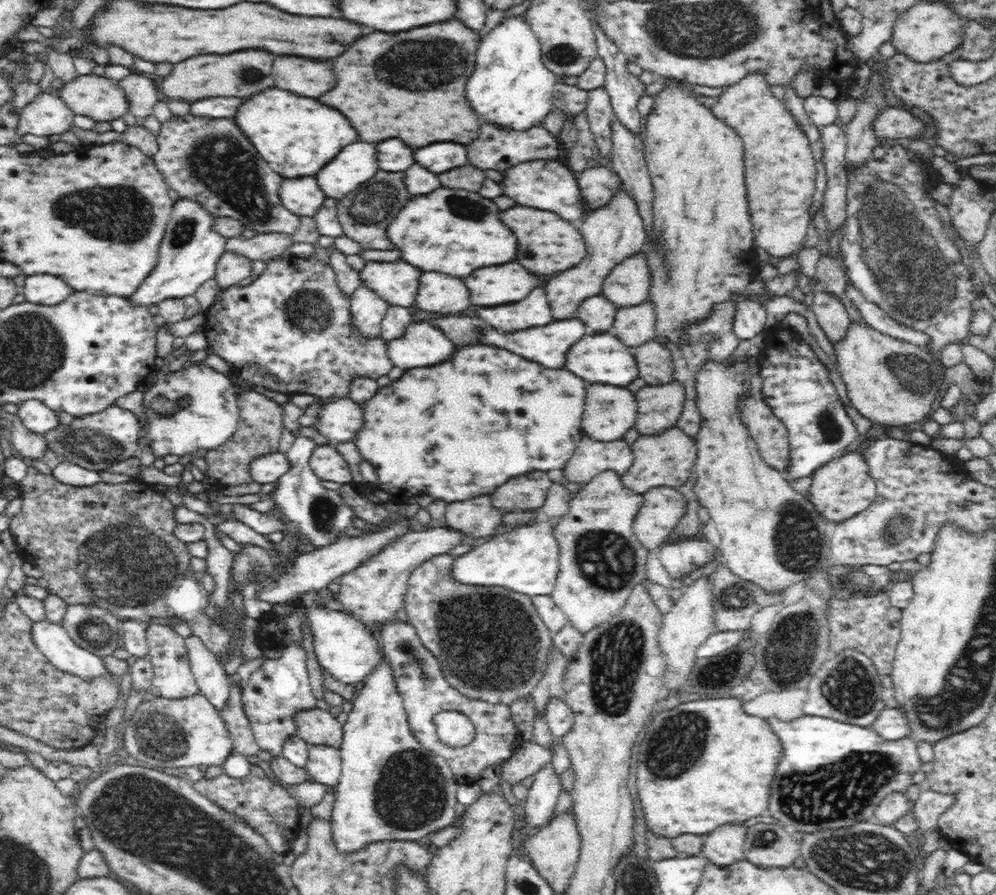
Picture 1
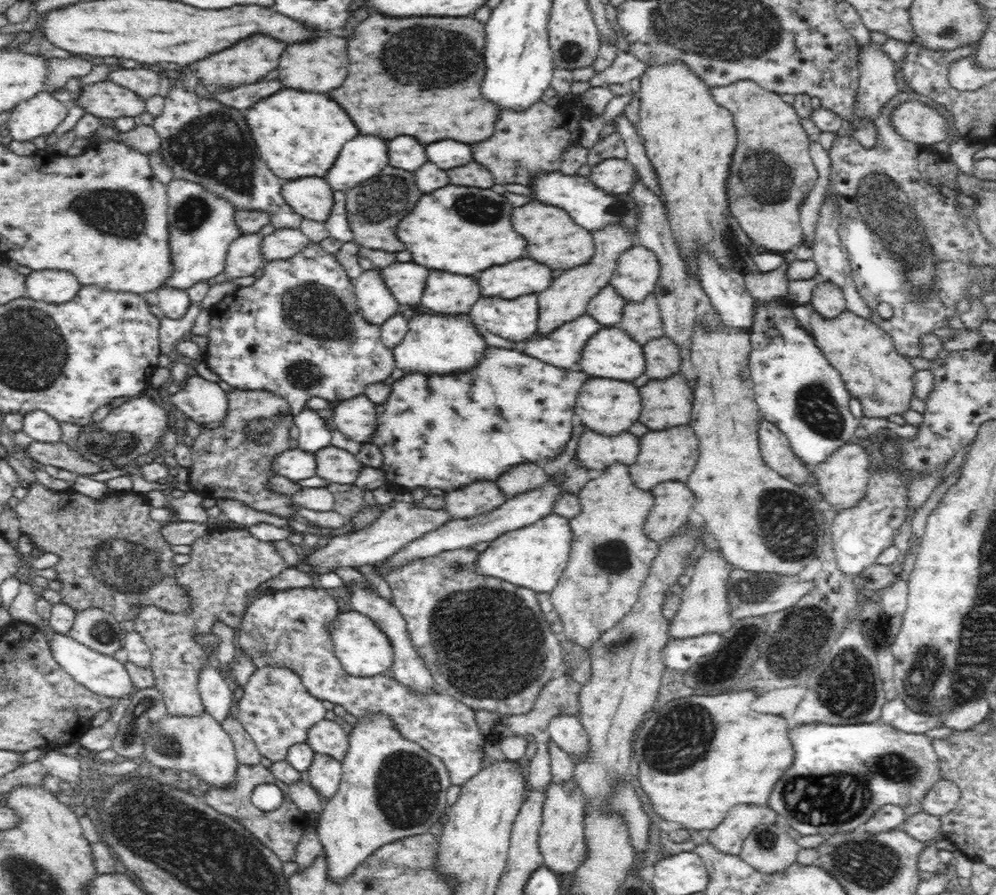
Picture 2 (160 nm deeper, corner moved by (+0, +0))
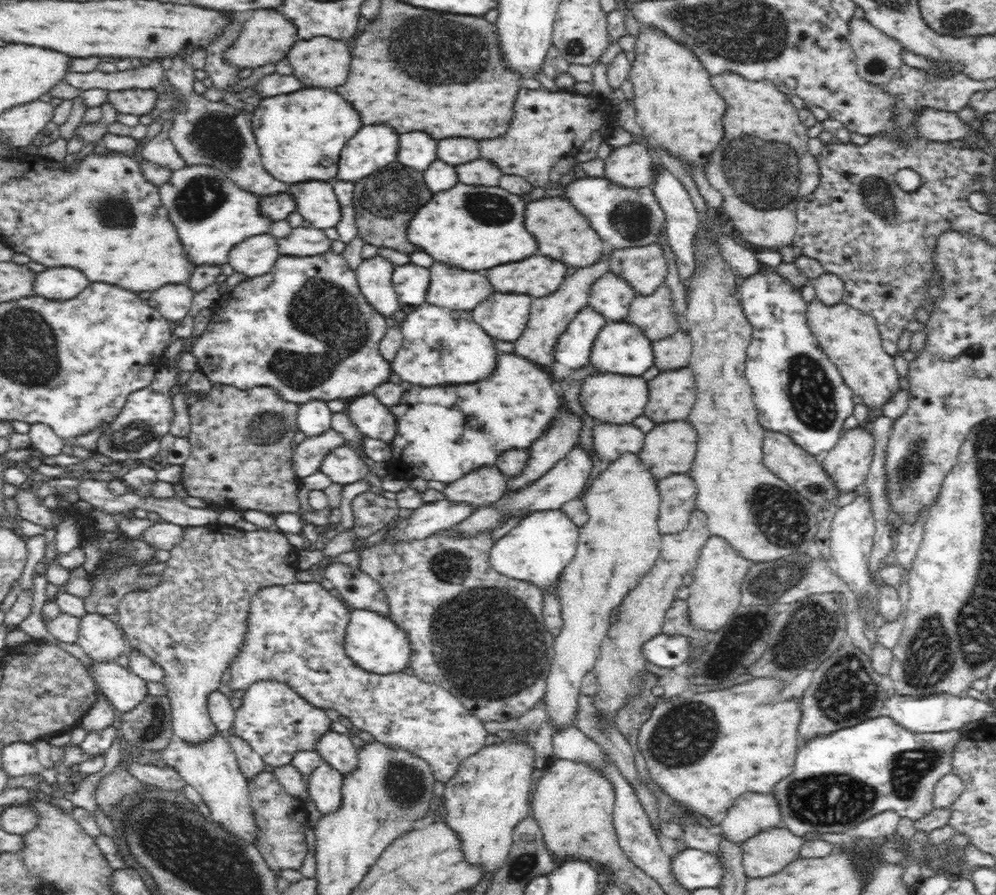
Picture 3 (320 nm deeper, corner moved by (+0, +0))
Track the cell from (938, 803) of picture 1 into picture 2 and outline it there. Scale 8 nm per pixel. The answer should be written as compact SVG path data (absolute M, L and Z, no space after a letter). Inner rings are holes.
M939 780L921 800L920 807L923 813L932 814L935 817L944 817L954 810L961 798L959 788L952 781Z

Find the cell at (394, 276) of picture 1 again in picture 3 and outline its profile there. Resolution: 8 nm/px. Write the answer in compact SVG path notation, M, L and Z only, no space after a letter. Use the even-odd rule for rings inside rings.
M416 264L395 265L392 282L399 302L410 306L423 305L430 284L428 268Z

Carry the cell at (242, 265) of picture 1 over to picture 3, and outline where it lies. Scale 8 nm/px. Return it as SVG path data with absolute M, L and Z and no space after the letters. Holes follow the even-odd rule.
M268 233L237 244L229 252L228 263L240 274L258 276L268 272L280 255L277 238Z

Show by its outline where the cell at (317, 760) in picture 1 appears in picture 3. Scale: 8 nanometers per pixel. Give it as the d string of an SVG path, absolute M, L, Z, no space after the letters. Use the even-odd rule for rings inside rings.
M323 762L315 767L308 778L308 799L316 805L321 816L337 811L342 802L342 785L344 775L332 765Z

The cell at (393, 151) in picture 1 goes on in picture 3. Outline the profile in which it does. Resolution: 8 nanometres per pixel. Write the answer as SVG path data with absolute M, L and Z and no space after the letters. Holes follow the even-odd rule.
M410 132L400 136L398 162L404 166L412 166L418 172L424 172L430 162L436 158L436 140L426 132Z

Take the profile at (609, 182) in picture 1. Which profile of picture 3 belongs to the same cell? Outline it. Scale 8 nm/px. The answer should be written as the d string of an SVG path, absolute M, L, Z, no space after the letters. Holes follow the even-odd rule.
M630 142L614 148L605 163L605 177L626 188L650 186L662 167L652 161L652 150L640 143Z

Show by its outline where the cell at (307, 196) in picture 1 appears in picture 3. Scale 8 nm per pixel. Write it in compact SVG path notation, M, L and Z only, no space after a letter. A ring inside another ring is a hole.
M299 182L288 191L295 198L297 211L312 227L325 231L339 223L342 213L332 182Z

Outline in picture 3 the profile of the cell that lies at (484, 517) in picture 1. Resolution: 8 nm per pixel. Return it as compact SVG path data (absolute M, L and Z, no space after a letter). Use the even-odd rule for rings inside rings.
M494 464L474 470L458 481L452 482L443 490L446 499L452 502L478 506L492 505L506 493L509 478Z

